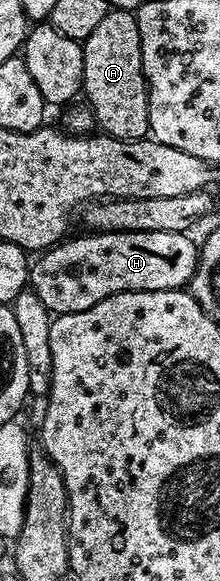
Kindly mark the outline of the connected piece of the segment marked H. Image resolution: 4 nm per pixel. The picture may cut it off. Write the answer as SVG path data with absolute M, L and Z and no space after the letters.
M103 231L85 233L78 239L66 238L38 254L32 260L29 272L29 287L38 295L54 316L75 313L99 305L115 293L128 291L176 291L184 288L193 280L197 268L198 244L189 240L186 232L179 233L143 233L142 231Z

